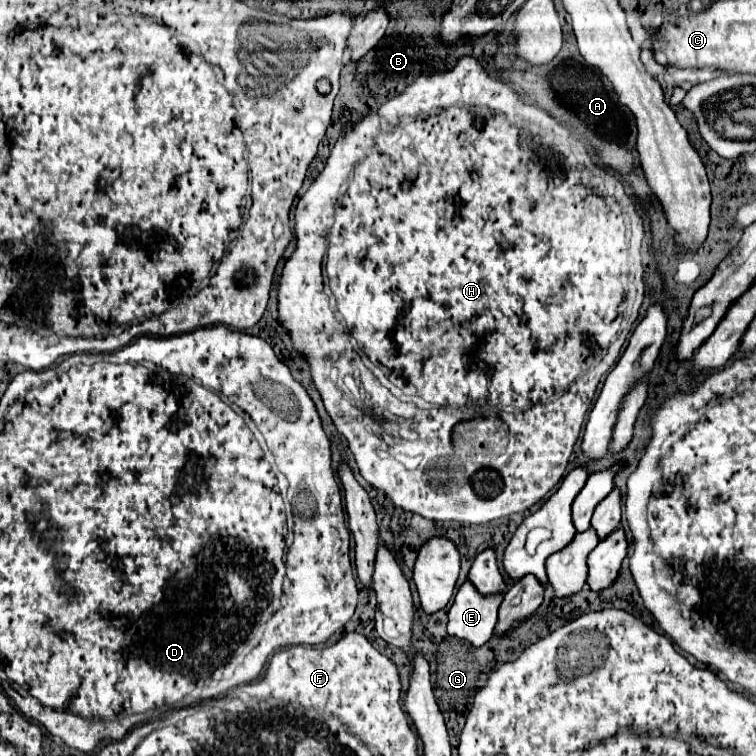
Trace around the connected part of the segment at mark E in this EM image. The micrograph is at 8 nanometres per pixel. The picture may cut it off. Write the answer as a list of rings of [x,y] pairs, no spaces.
[[[466,581],[448,611],[448,635],[468,641],[472,647],[482,647],[490,641],[498,621],[502,597],[480,597]]]

